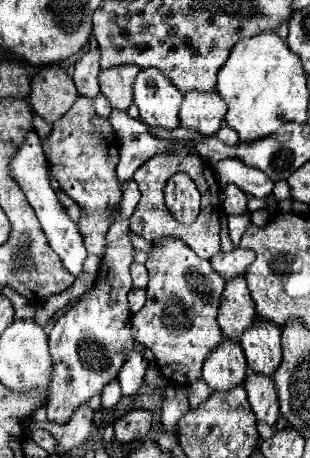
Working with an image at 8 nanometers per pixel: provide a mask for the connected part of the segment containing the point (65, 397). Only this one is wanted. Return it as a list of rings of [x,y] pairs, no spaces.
[[[127,180],[123,184],[123,200],[119,206],[121,216],[111,224],[111,228],[107,232],[107,252],[105,252],[105,258],[101,260],[101,268],[99,268],[95,286],[87,294],[83,294],[81,300],[75,302],[69,308],[69,312],[65,312],[59,318],[59,322],[55,322],[55,326],[49,334],[49,350],[53,356],[53,378],[51,378],[51,400],[47,402],[47,418],[57,424],[67,422],[79,404],[89,402],[89,398],[93,394],[99,394],[105,384],[109,384],[111,380],[117,378],[119,368],[123,366],[123,360],[125,360],[125,350],[131,350],[131,348],[135,348],[139,352],[145,350],[145,346],[137,344],[131,336],[131,320],[129,320],[131,312],[127,306],[127,292],[131,290],[129,268],[135,260],[135,248],[129,238],[129,218],[137,206],[137,202],[139,202],[139,188],[135,186],[135,180]]]

